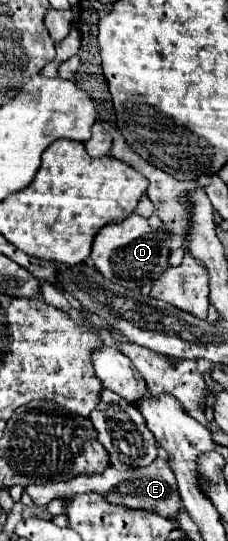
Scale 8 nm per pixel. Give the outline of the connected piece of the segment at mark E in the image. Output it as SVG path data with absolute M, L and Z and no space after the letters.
M158 448L158 458L148 468L134 468L124 472L106 468L106 472L100 476L78 476L76 480L68 480L64 484L32 484L26 488L26 494L32 498L36 506L46 506L50 500L72 498L82 492L100 492L108 496L108 500L112 500L114 504L126 508L144 508L148 512L158 512L160 516L168 518L176 518L180 510L180 494L176 492L176 478L168 468L168 456L164 456L162 448Z

